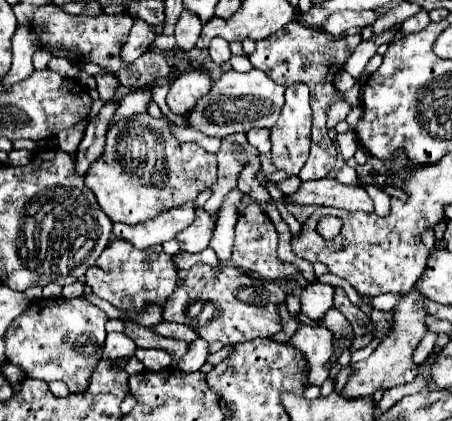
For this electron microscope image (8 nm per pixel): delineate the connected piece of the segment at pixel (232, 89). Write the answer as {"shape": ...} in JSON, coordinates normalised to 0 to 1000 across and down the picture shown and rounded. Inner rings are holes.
{"shape":[[[558,164],[549,173],[504,169],[469,202],[465,221],[438,240],[434,259],[425,264],[425,273],[412,278],[412,287],[425,306],[438,306],[451,321],[482,325],[482,330],[504,325],[527,311],[553,311],[558,302],[602,306],[628,249],[628,211],[633,207],[619,207],[615,197],[606,197],[575,164]],[[535,230],[558,230],[566,240],[531,240]],[[487,235],[504,235],[504,240],[487,240]]]}

